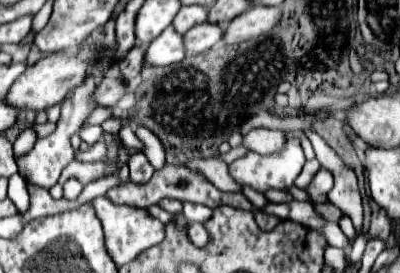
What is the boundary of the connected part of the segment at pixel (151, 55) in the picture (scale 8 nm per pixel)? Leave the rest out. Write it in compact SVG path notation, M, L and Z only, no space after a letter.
M169 25L155 41L151 41L145 51L145 61L151 65L171 65L179 63L183 57L183 35L177 33L173 25Z

